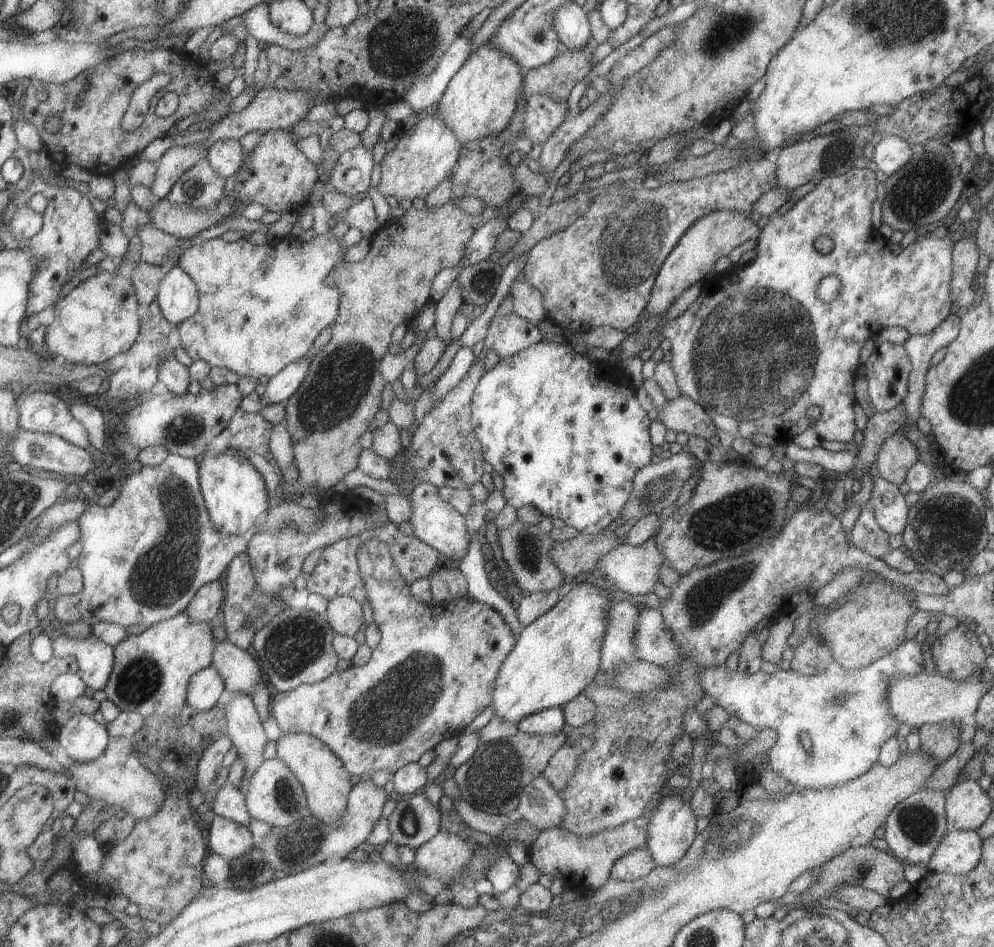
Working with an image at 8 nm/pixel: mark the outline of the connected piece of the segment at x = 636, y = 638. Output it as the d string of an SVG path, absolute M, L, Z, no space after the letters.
M639 606L633 628L633 655L635 659L652 663L659 668L673 667L680 661L678 647L665 629L661 614L653 608Z

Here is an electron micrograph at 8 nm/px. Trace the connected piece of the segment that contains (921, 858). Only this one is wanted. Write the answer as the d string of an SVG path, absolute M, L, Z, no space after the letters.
M923 788L893 806L884 823L883 839L888 845L887 852L902 864L926 866L941 838L949 832L944 814L944 798L945 794L941 791Z

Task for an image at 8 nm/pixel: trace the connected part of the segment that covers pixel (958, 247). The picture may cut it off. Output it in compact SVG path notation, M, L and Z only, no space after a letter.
M962 236L952 249L949 291L951 303L957 308L969 308L977 298L977 293L971 290L971 280L975 276L978 262L974 242L975 238Z

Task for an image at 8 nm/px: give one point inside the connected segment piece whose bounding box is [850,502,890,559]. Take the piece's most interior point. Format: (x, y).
(866, 536)

